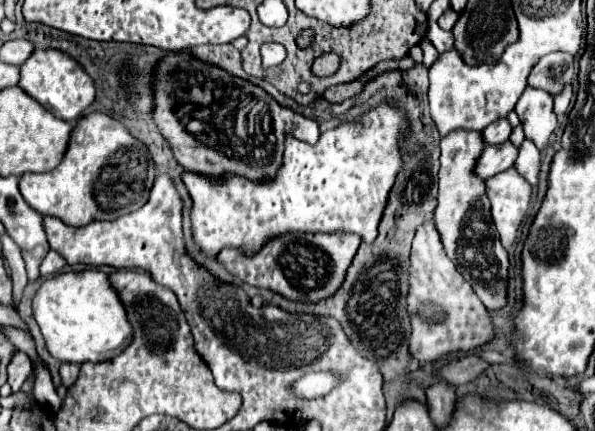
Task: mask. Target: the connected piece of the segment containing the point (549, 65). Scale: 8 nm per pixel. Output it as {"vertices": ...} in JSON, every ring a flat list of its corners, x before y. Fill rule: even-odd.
{"vertices":[[554,52,542,56,528,76,528,86,546,90,550,96,558,96,566,84,574,84,578,78,578,60,566,52]]}

